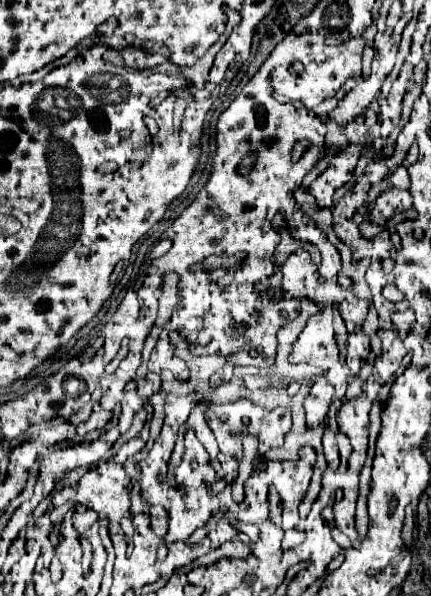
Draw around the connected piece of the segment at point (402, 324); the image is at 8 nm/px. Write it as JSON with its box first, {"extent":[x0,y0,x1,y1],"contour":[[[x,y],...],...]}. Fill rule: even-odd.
{"extent":[391,309,415,339],"contour":[[[408,309],[405,312],[393,313],[391,315],[391,320],[397,326],[401,339],[407,337],[408,331],[414,323],[414,319],[415,316],[412,314],[412,309]]]}

